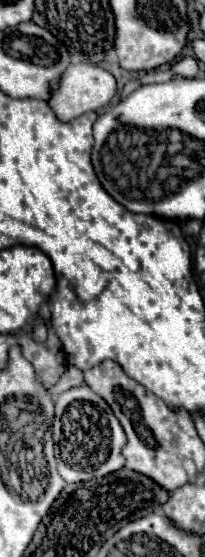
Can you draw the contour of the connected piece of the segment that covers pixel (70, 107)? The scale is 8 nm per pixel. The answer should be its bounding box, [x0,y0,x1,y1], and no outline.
[48,64,116,122]

